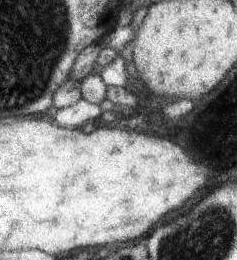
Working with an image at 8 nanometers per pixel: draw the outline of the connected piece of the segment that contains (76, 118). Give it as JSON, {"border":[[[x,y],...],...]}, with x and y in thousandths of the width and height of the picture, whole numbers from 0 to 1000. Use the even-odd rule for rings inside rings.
{"border":[[[342,373],[316,400],[253,415],[211,462],[266,492],[363,496],[414,469],[430,435],[422,404]]]}

